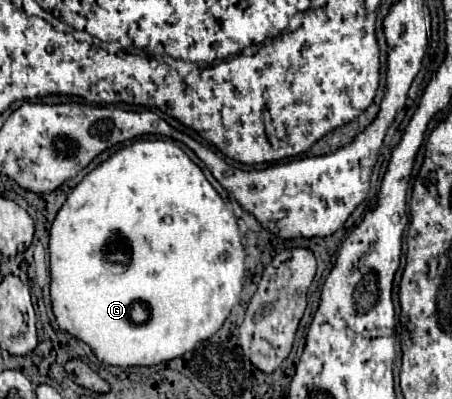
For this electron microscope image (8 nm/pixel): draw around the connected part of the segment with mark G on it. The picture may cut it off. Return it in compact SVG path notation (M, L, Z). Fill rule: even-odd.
M140 139L134 141L114 155L110 155L104 163L100 163L96 169L92 169L66 197L64 205L60 207L49 236L49 267L50 267L50 297L52 297L52 311L56 317L56 323L60 329L68 331L78 341L84 341L92 353L98 357L98 361L106 365L116 367L144 367L144 365L158 365L172 361L176 357L182 357L184 353L192 351L196 343L212 337L230 315L232 307L240 299L242 291L242 279L244 279L244 247L242 247L242 235L236 223L234 213L224 205L218 191L210 185L210 181L204 177L202 169L174 143L162 141L162 139ZM124 249L130 249L128 263L124 263L122 273L110 275L110 261L108 255Z

